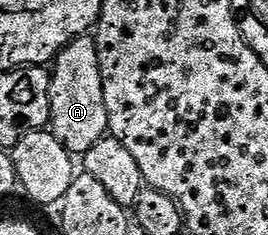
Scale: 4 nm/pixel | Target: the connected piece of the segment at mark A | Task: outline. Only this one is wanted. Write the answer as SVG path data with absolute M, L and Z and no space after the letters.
M80 37L73 40L54 60L49 127L66 151L75 157L86 155L93 145L97 145L97 141L108 134L105 93L101 85L101 69L94 38Z

